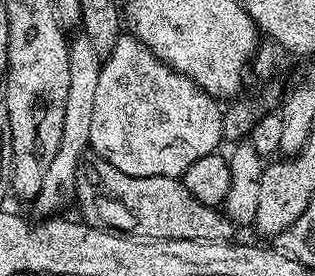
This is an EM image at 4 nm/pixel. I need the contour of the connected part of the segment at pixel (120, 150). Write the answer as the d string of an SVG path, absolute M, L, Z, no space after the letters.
M131 34L121 35L114 50L102 60L100 73L98 74L98 90L95 91L94 114L91 115L90 125L90 148L96 151L97 157L103 158L106 162L110 162L110 166L118 166L118 170L122 170L122 174L130 174L138 178L154 178L155 176L175 176L183 177L184 171L188 169L194 162L198 162L198 158L206 158L212 152L217 151L222 144L223 134L223 111L217 97L206 94L197 84L190 78L186 78L180 72L173 70L169 64L163 64L160 59L153 54L144 44L141 44L135 36Z

